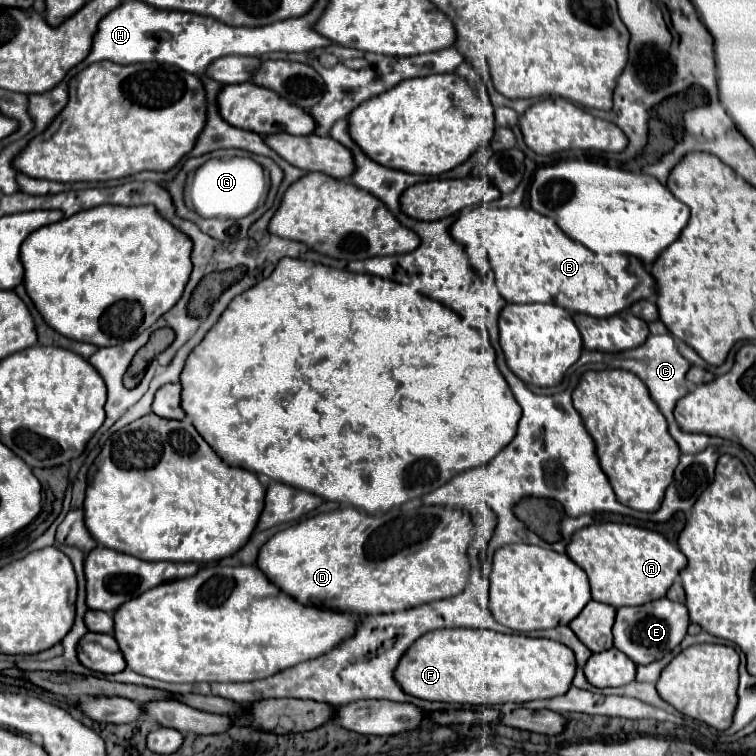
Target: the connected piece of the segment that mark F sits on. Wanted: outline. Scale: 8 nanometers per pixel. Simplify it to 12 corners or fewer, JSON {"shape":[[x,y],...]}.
{"shape":[[486,629],[422,635],[396,681],[446,703],[564,695],[574,651]]}

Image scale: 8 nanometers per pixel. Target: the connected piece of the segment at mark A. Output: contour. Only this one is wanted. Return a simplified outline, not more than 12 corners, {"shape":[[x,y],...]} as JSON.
{"shape":[[622,523],[576,531],[566,553],[612,607],[662,599],[688,563]]}

